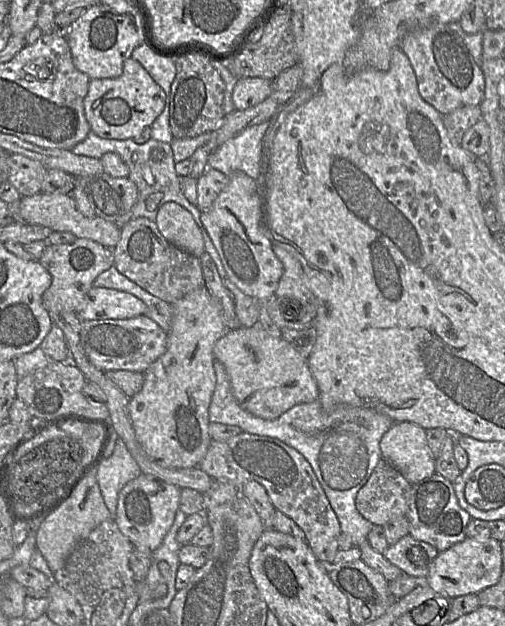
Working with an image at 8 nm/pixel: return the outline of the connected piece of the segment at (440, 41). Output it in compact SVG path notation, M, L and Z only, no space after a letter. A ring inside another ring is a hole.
M451 22L408 33L400 47L415 72L420 96L441 115L463 106L478 106L483 100L485 79L481 69L469 54L460 23Z

